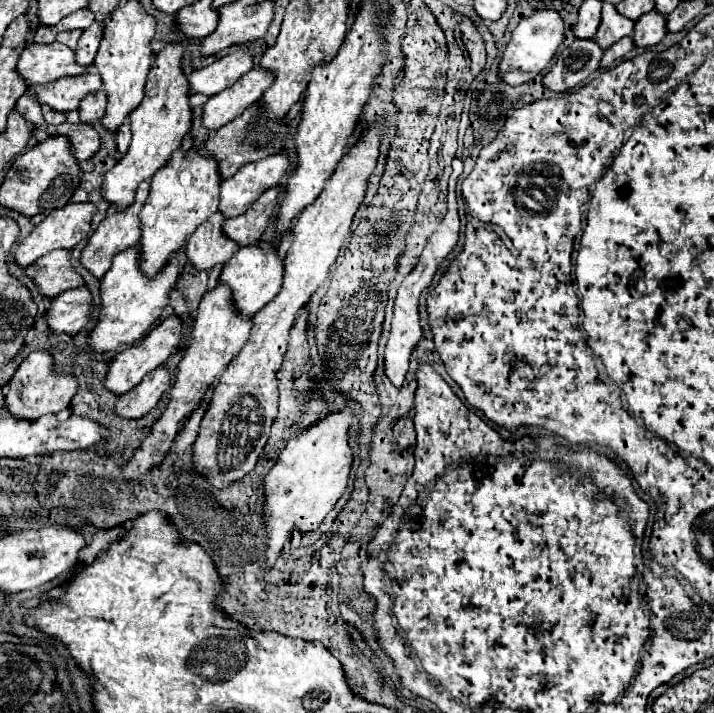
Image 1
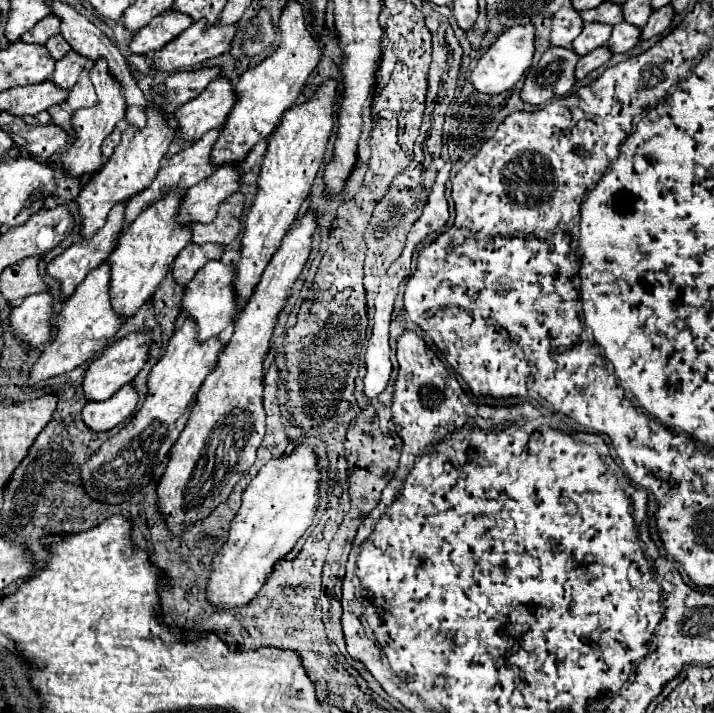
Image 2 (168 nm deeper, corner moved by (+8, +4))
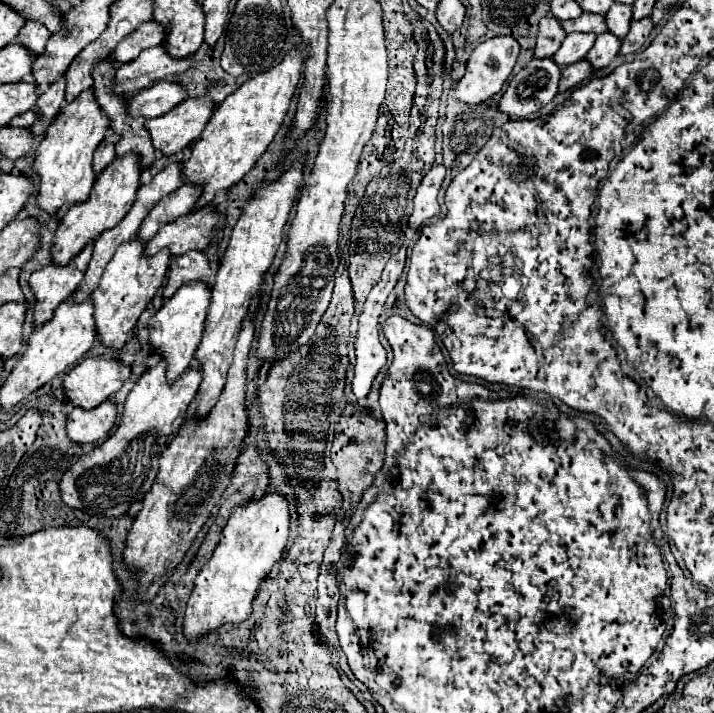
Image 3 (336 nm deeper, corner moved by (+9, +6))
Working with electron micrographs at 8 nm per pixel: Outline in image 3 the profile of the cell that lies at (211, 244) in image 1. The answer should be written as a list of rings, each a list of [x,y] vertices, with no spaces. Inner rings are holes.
[[[191,250],[187,254],[181,256],[173,256],[171,258],[171,266],[169,266],[169,278],[163,290],[163,298],[171,298],[179,286],[183,286],[183,282],[191,282],[191,280],[205,280],[211,274],[211,266],[207,256],[201,250]]]

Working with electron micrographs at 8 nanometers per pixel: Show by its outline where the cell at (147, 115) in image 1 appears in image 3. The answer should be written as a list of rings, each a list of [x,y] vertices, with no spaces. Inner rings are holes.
[[[127,152],[123,156],[117,156],[95,180],[95,186],[91,190],[91,196],[85,202],[73,204],[67,214],[61,218],[61,224],[57,228],[55,240],[53,240],[53,262],[55,264],[67,264],[73,256],[77,256],[89,240],[95,240],[101,236],[103,230],[113,228],[133,206],[137,192],[141,186],[141,162],[139,154]]]

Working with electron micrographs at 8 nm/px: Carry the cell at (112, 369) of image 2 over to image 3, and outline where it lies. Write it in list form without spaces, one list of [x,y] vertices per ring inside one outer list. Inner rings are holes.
[[[93,356],[77,364],[63,382],[65,396],[79,408],[91,410],[113,396],[131,376],[131,366],[115,356]]]

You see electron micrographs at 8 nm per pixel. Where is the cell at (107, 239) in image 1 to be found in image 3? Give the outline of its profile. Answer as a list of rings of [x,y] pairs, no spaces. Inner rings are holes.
[[[95,240],[89,242],[65,266],[49,264],[49,266],[31,274],[29,284],[31,284],[31,288],[35,292],[35,300],[37,300],[35,302],[35,314],[33,314],[37,326],[45,324],[53,316],[53,310],[77,290],[77,286],[79,286],[79,282],[87,270],[87,264],[91,260],[93,244],[95,244]]]

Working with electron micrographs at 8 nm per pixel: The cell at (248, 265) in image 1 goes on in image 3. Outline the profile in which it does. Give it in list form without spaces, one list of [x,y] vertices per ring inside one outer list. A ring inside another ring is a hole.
[[[201,280],[183,284],[149,320],[149,344],[167,360],[167,376],[171,380],[175,380],[179,372],[185,372],[191,366],[199,340],[203,338],[203,324],[207,320],[207,308],[211,304],[211,292],[213,290]]]

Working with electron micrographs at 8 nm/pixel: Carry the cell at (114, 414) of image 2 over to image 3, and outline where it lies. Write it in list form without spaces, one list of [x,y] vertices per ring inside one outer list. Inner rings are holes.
[[[105,400],[93,410],[73,408],[67,416],[67,434],[79,444],[101,440],[115,426],[117,406],[113,400]]]

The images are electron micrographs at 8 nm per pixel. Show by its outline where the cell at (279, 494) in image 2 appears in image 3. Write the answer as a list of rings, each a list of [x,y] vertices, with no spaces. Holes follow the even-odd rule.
[[[279,488],[263,494],[261,498],[249,498],[233,508],[229,522],[221,532],[221,542],[195,578],[195,588],[187,602],[183,626],[183,632],[189,640],[217,630],[227,622],[241,622],[251,614],[251,602],[257,594],[257,588],[271,568],[281,560],[289,542],[289,532],[289,500]]]

